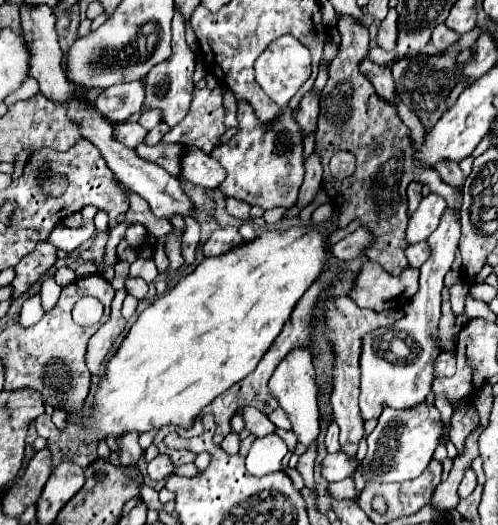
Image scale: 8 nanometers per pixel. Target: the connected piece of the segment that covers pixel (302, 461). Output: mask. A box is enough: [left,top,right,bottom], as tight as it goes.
[296,445,317,487]

